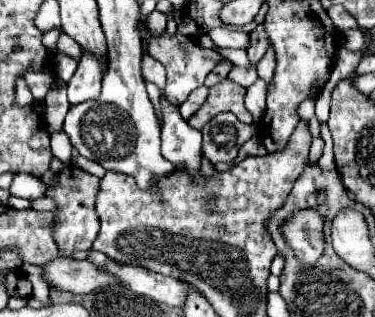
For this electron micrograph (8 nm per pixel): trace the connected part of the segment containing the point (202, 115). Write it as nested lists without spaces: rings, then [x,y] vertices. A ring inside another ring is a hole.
[[[229,77],[209,89],[207,101],[201,109],[189,117],[189,125],[195,129],[203,129],[217,113],[231,111],[243,123],[253,123],[253,115],[245,107],[245,87],[233,83]]]

